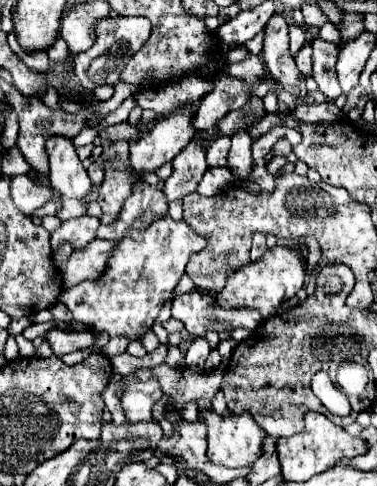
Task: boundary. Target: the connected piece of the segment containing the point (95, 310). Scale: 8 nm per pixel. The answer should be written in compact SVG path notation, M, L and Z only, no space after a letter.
M170 216L160 218L142 230L128 230L124 240L116 244L104 276L96 282L80 282L70 290L62 290L60 302L66 304L68 310L72 310L74 320L88 326L92 334L140 340L150 332L158 312L172 298L190 254L200 252L204 246L206 240L194 234L184 220L174 222Z

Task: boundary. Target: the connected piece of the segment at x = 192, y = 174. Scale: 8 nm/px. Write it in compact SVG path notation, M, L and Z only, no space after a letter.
M196 142L188 144L178 154L178 158L172 160L172 166L174 166L174 172L164 182L164 188L162 188L168 202L180 200L180 198L184 198L186 194L190 194L198 188L198 184L202 180L202 174L208 168L206 148L196 144Z

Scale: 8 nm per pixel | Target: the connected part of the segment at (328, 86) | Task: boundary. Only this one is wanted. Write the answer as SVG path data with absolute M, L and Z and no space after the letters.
M322 38L316 40L312 44L312 48L314 48L312 78L316 80L316 84L320 88L320 94L326 96L326 100L332 104L342 94L342 90L336 82L336 70L334 70L336 58L338 58L338 48L336 48L336 44L326 42Z

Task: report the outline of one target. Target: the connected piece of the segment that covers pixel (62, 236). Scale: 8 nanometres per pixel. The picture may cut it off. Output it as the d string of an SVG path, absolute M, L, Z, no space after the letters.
M92 216L74 218L74 222L62 224L58 230L52 232L52 238L50 238L52 250L58 252L58 248L62 244L70 244L74 252L76 250L82 250L90 240L96 238L98 226L100 226L100 220L98 218L92 218Z

